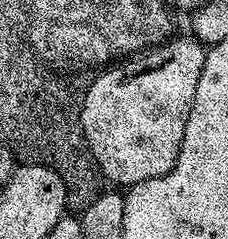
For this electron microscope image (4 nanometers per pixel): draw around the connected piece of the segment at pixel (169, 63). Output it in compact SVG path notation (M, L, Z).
M173 37L144 53L138 54L136 57L126 58L121 61L121 71L113 71L113 75L109 75L109 79L100 79L97 82L97 87L90 89L89 103L85 103L85 131L89 131L89 143L93 143L93 151L97 151L97 164L101 174L108 182L109 179L113 182L110 184L121 189L128 189L148 179L163 177L175 165L175 161L179 157L179 149L183 145L183 129L187 129L187 117L191 117L191 109L195 101L195 88L199 86L199 73L203 73L203 61L206 52L206 48L196 38L188 38L176 39Z

